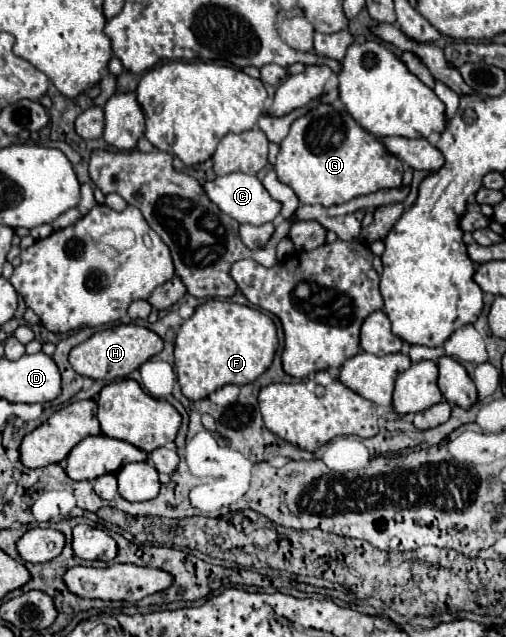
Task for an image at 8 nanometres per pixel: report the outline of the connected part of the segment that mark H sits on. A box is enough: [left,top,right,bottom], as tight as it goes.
[70,324,164,380]

